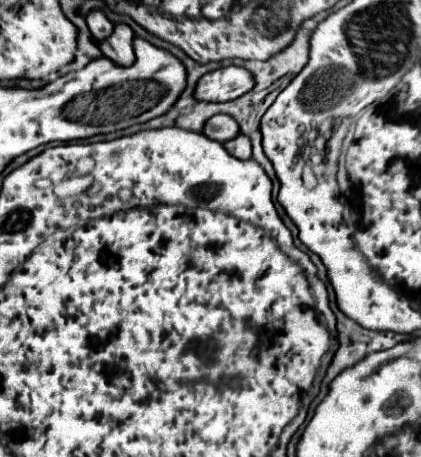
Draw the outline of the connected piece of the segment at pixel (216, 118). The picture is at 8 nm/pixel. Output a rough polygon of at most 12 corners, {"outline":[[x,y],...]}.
{"outline":[[212,115],[204,135],[214,141],[234,139],[240,131],[230,115]]}

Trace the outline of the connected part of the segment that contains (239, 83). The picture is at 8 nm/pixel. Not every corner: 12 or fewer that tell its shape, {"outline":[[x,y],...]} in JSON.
{"outline":[[230,65],[206,73],[194,99],[232,101],[254,87],[252,73]]}

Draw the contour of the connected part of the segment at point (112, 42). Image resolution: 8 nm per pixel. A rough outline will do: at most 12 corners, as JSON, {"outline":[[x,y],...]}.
{"outline":[[116,25],[98,47],[116,65],[136,61],[132,29]]}

